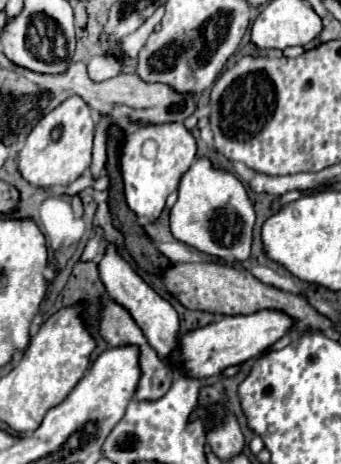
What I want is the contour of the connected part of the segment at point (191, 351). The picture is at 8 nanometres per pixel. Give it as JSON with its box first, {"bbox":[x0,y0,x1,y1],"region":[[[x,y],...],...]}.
{"bbox":[180,309,294,377],"region":[[[264,309],[252,315],[222,317],[220,321],[214,321],[202,329],[196,329],[180,339],[180,345],[184,345],[184,357],[188,357],[188,365],[184,365],[184,369],[188,369],[192,377],[218,375],[228,367],[260,357],[292,327],[294,327],[294,319],[278,309]]]}

